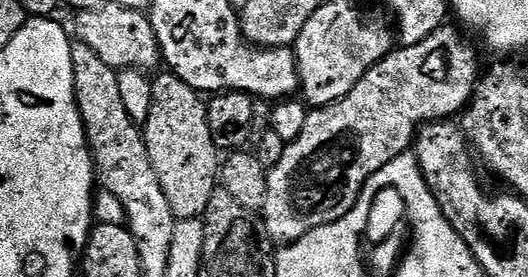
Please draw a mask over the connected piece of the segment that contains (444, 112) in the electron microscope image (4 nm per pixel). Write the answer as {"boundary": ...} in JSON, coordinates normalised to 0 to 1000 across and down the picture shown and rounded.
{"boundary":[[[843,87],[826,108],[822,123],[814,126],[813,137],[801,141],[797,155],[763,162],[752,173],[754,181],[744,177],[682,285],[663,339],[617,386],[597,390],[585,401],[580,448],[572,462],[572,484],[566,487],[564,502],[551,509],[536,531],[540,542],[530,578],[521,603],[513,603],[508,628],[506,736],[496,755],[496,791],[517,870],[557,877],[563,866],[570,866],[580,845],[593,838],[598,823],[629,812],[633,801],[644,798],[655,773],[667,765],[669,751],[680,733],[701,639],[710,635],[722,610],[733,606],[744,578],[750,578],[754,560],[771,545],[782,523],[792,458],[809,444],[826,444],[831,433],[854,430],[862,422],[860,412],[866,408],[869,415],[892,372],[900,343],[900,318],[909,289],[909,264],[905,267],[905,195],[900,173],[886,159],[884,144],[875,130],[877,112],[869,97],[864,101],[856,97],[854,87]]]}

